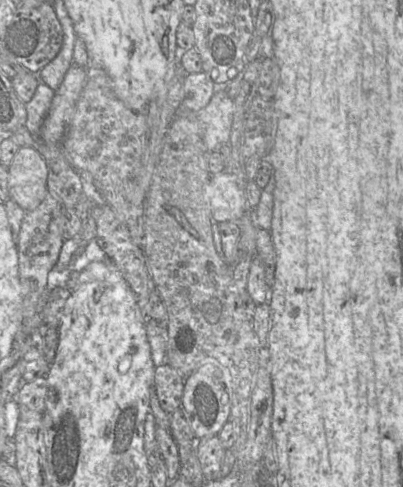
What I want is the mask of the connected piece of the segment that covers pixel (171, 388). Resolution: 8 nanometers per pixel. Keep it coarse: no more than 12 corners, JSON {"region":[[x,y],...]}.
{"region":[[169,364],[155,368],[162,409],[181,407],[185,377]]}

